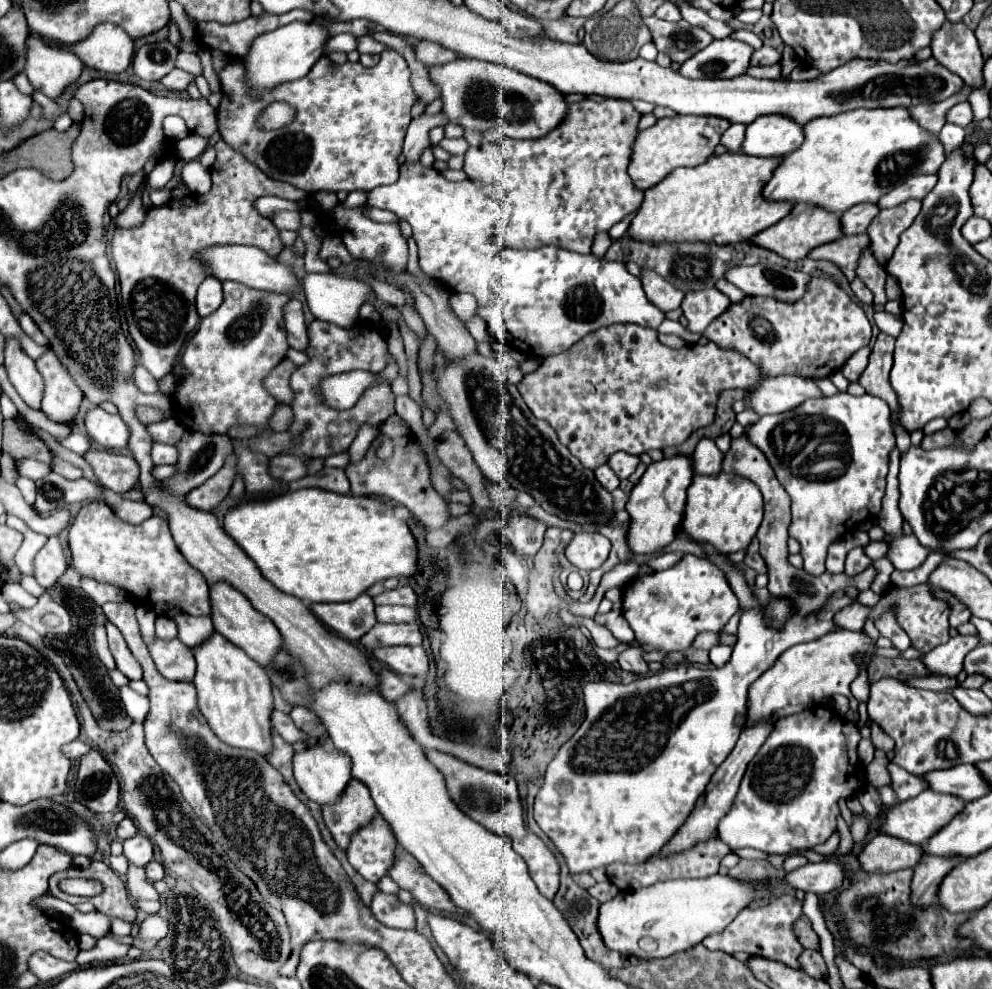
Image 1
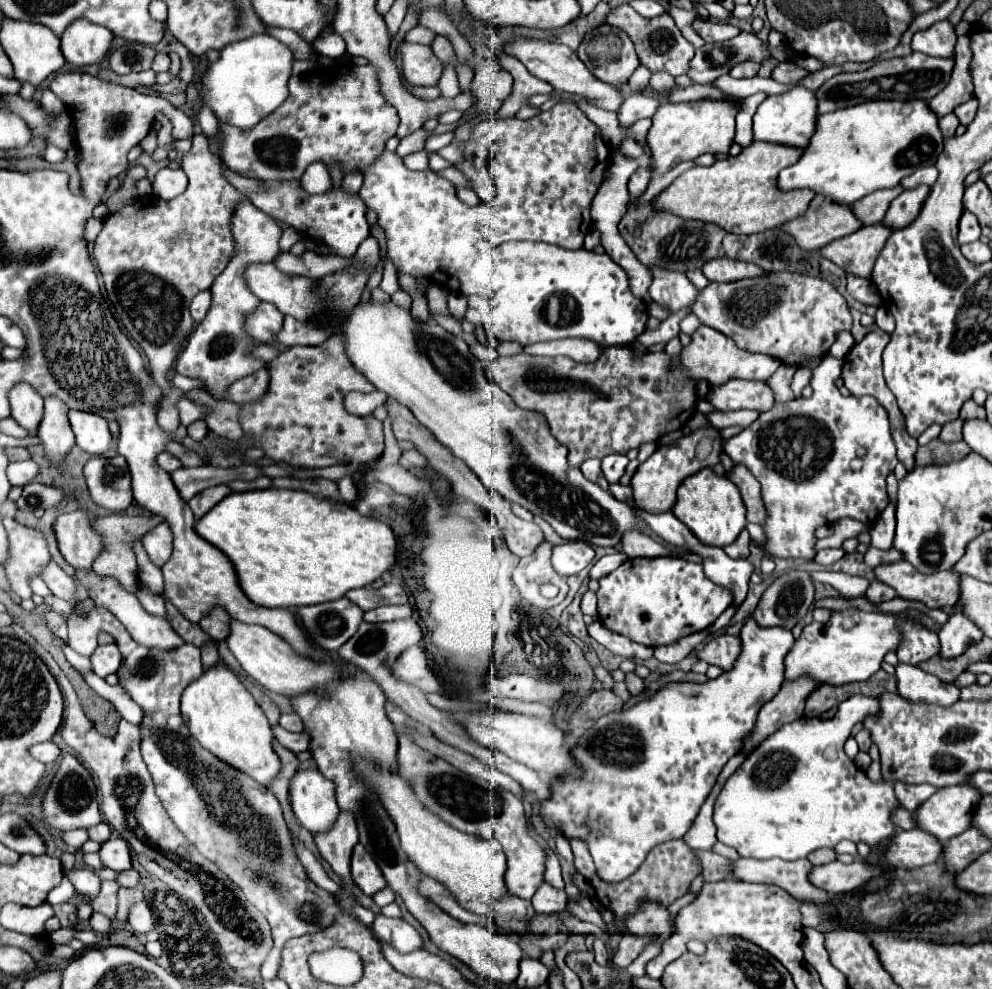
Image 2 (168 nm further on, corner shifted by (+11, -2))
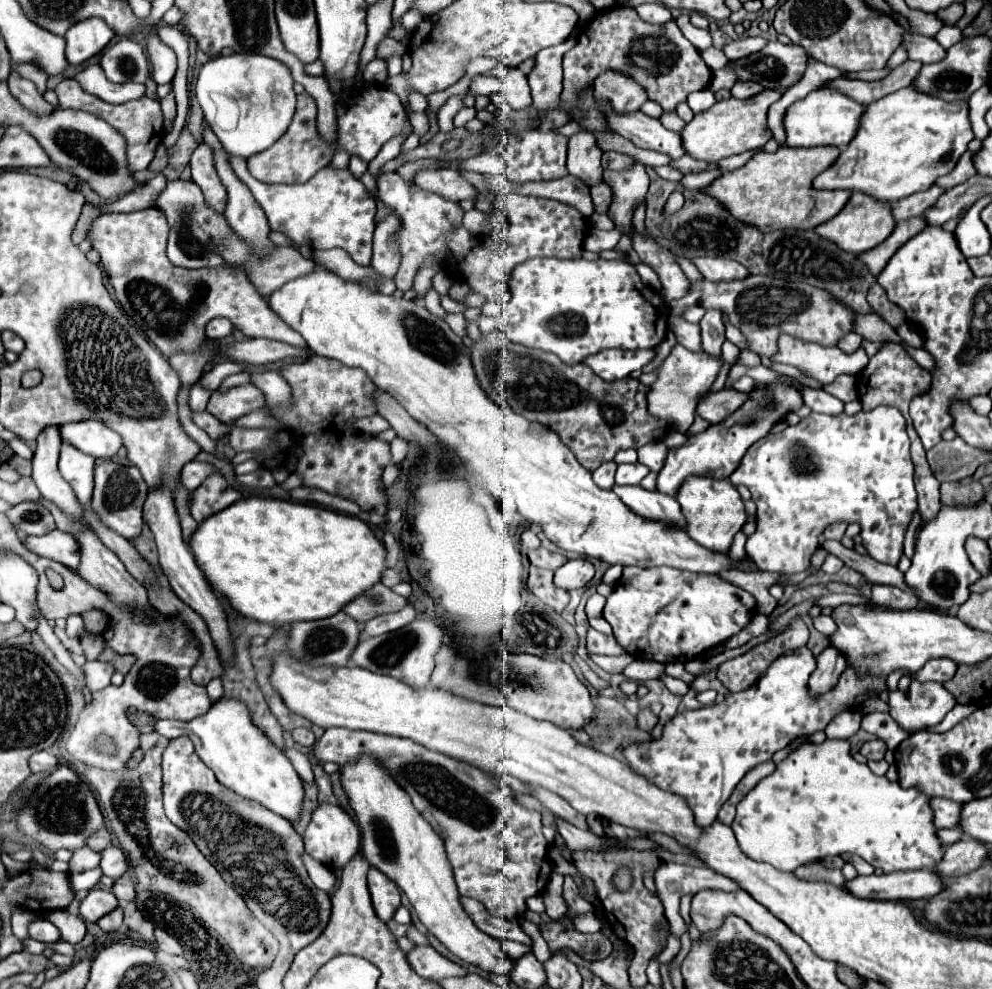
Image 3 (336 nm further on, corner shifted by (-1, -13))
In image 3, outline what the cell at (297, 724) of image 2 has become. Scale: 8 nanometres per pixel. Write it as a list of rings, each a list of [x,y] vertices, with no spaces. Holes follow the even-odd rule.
[[[303,727],[293,729],[293,739],[295,739],[299,745],[307,745],[307,747],[311,747],[311,745],[315,743],[313,731],[311,731],[311,729],[303,729]]]

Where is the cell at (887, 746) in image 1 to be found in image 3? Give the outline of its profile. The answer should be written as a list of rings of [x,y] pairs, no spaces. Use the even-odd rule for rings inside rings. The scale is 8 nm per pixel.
[[[871,739],[871,741],[863,743],[863,747],[859,749],[859,753],[861,753],[865,759],[875,759],[875,761],[883,759],[885,751],[887,751],[887,745],[885,745],[883,739]]]

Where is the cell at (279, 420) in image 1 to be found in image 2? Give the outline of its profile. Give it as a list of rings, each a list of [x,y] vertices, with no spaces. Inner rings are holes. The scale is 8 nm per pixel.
[[[193,388],[193,390],[185,392],[185,396],[191,402],[201,404],[209,410],[205,416],[205,422],[211,432],[215,432],[217,436],[223,436],[227,440],[233,440],[233,442],[241,440],[243,430],[239,424],[239,412],[241,412],[239,404],[227,402],[227,400],[213,400],[209,394],[205,394],[203,388]]]

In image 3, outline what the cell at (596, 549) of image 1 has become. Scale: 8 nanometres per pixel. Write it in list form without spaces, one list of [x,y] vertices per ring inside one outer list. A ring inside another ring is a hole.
[[[569,559],[563,567],[559,567],[553,575],[553,583],[565,591],[571,589],[581,589],[591,583],[595,575],[595,567],[591,565],[589,559]]]

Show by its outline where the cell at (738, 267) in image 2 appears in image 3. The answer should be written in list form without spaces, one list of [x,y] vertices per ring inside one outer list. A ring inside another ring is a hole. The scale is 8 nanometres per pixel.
[[[697,257],[691,261],[699,269],[699,273],[709,281],[733,281],[749,275],[747,267],[723,257]]]

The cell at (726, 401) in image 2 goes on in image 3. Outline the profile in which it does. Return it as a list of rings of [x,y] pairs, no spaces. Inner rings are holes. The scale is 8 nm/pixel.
[[[721,389],[701,399],[695,409],[695,415],[699,415],[701,419],[709,423],[719,423],[729,413],[733,413],[745,399],[747,399],[747,393],[741,393],[735,389]]]

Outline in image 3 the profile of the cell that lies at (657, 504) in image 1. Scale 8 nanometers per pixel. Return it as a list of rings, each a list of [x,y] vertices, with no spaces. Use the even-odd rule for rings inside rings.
[[[777,379],[773,383],[757,383],[757,387],[749,393],[741,409],[733,411],[729,417],[725,417],[725,421],[709,425],[705,431],[689,437],[683,445],[669,449],[663,469],[657,475],[657,491],[675,495],[681,481],[685,481],[691,475],[727,479],[737,469],[741,457],[753,443],[767,437],[769,431],[787,417],[787,413],[793,413],[803,405],[801,391],[795,387],[795,383],[799,381],[797,379],[789,379],[789,381]]]

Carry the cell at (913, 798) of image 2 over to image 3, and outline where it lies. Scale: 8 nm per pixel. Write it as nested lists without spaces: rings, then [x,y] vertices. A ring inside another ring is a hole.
[[[935,797],[931,801],[931,807],[935,811],[935,825],[939,829],[943,827],[957,827],[959,825],[959,813],[961,813],[961,805],[955,803],[955,801],[949,801],[949,799],[941,799],[941,797]]]

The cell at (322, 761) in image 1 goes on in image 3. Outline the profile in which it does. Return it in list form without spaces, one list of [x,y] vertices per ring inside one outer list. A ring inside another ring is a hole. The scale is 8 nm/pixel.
[[[319,805],[313,811],[313,817],[311,817],[311,823],[307,825],[303,841],[305,841],[305,853],[333,871],[343,869],[361,851],[361,837],[355,821],[345,809],[337,805]]]

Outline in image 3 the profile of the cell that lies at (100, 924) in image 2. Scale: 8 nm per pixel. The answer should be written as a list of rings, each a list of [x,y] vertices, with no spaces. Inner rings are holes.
[[[121,905],[99,919],[99,927],[103,931],[117,931],[121,927],[121,923],[123,923],[123,907]]]

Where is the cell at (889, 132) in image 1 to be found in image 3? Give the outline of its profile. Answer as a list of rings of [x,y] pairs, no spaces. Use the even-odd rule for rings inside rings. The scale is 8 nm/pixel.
[[[911,87],[899,89],[867,107],[857,137],[847,145],[847,149],[841,151],[839,159],[813,181],[813,187],[851,189],[851,191],[863,191],[881,201],[899,201],[903,197],[909,197],[911,193],[929,189],[939,177],[953,171],[959,157],[967,151],[967,145],[973,139],[975,135],[969,121],[967,101],[947,103],[941,101],[939,97],[929,97],[929,93],[921,93]]]

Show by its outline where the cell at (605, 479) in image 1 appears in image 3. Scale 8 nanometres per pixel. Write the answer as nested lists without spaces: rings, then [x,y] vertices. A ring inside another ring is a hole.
[[[615,461],[603,463],[599,469],[593,471],[593,481],[595,481],[601,489],[611,489],[613,483],[615,483],[615,469],[617,469],[617,463],[615,463]]]

